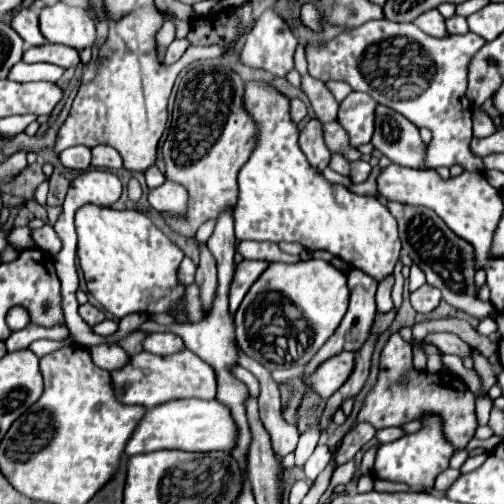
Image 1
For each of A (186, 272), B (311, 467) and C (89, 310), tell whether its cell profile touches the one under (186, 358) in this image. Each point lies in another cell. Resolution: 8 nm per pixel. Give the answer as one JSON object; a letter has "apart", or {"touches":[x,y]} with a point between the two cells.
{"A":"apart","B":"apart","C":"apart"}

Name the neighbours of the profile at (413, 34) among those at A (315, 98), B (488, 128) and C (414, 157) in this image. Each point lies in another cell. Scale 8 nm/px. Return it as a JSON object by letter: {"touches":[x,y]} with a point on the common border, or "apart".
{"A":{"touches":[316,78]},"B":{"touches":[471,122]},"C":{"touches":[399,113]}}

